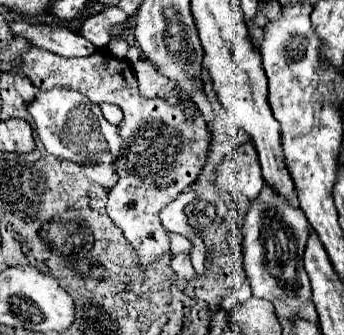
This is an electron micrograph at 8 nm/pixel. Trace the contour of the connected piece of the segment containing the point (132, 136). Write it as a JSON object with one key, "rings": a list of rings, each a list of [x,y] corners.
{"rings":[[[30,46],[22,54],[22,72],[40,90],[50,90],[54,86],[74,88],[98,104],[116,104],[124,112],[124,120],[118,126],[118,134],[122,136],[122,154],[114,160],[118,182],[108,190],[106,210],[138,252],[140,264],[150,266],[170,246],[168,232],[160,224],[158,212],[174,202],[178,194],[188,190],[206,164],[210,132],[202,112],[192,104],[194,116],[186,116],[182,102],[170,104],[160,96],[144,98],[138,90],[138,78],[132,64],[112,56],[108,50],[96,50],[84,58],[62,58],[44,48]]]}

